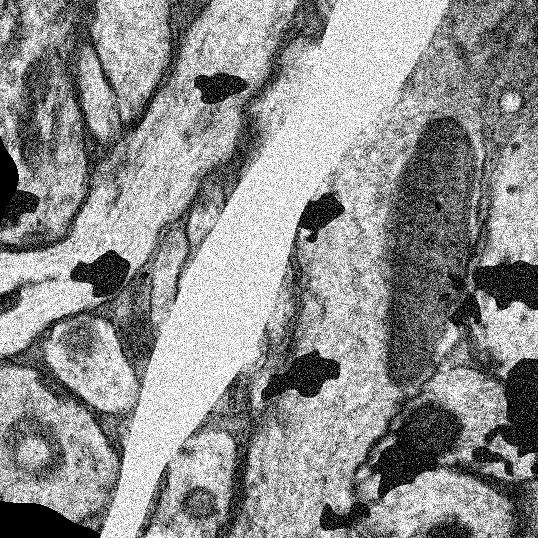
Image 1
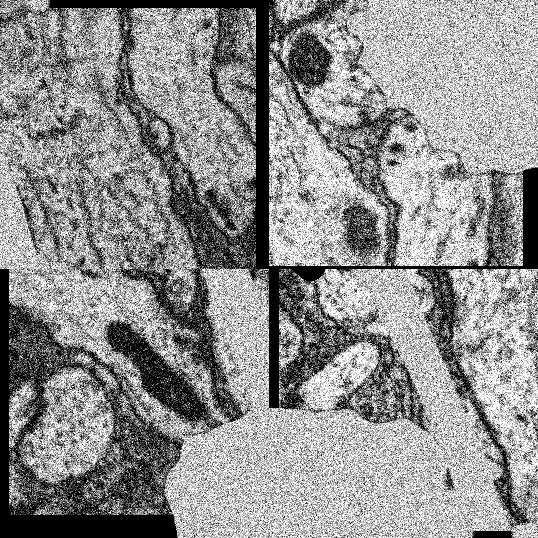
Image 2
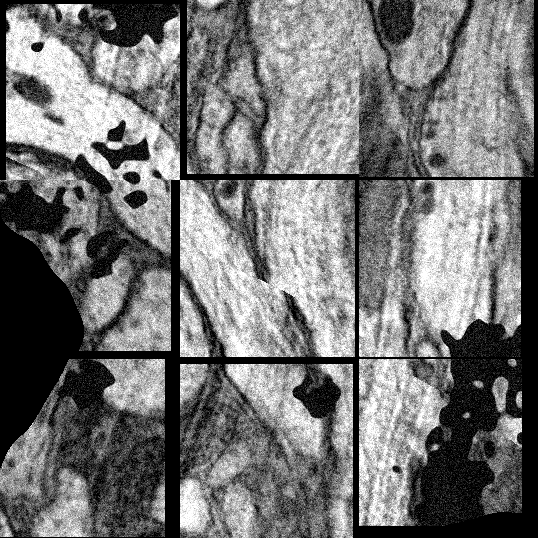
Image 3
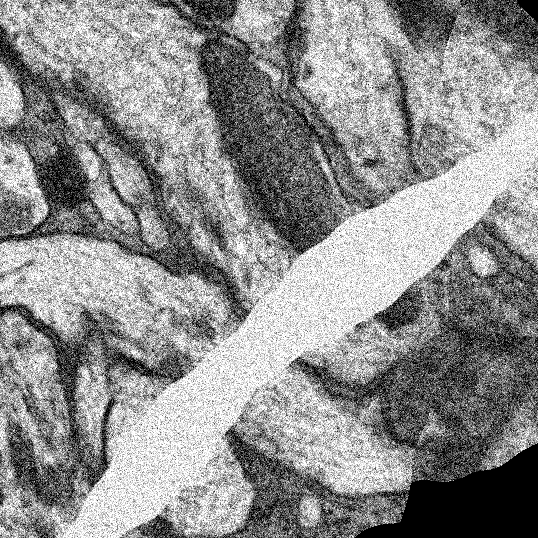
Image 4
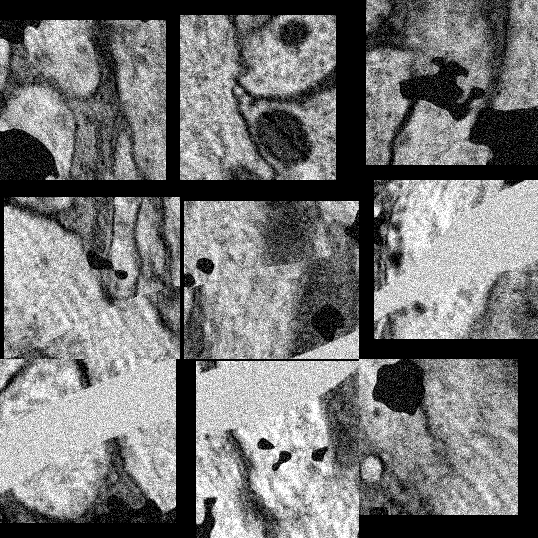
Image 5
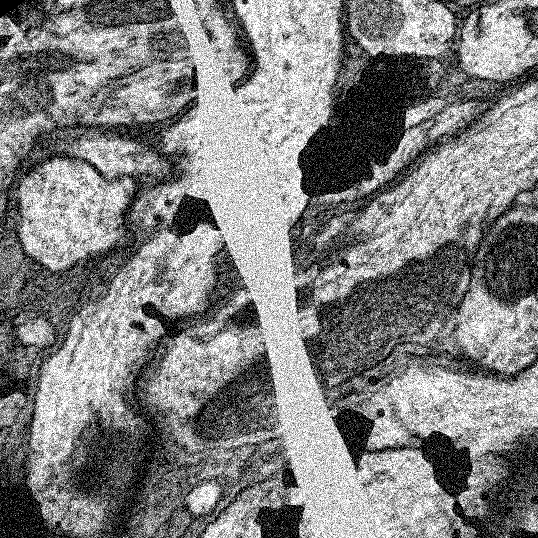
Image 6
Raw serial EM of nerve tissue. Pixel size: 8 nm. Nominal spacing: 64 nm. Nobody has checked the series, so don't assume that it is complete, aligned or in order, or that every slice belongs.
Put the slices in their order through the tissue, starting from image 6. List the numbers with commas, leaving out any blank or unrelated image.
6, 4, 1, 5, 3, 2

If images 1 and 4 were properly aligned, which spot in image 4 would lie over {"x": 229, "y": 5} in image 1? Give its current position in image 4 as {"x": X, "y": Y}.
{"x": 310, "y": 462}

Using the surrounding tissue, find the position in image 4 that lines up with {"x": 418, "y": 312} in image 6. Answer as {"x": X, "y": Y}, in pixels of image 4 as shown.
{"x": 251, "y": 84}

